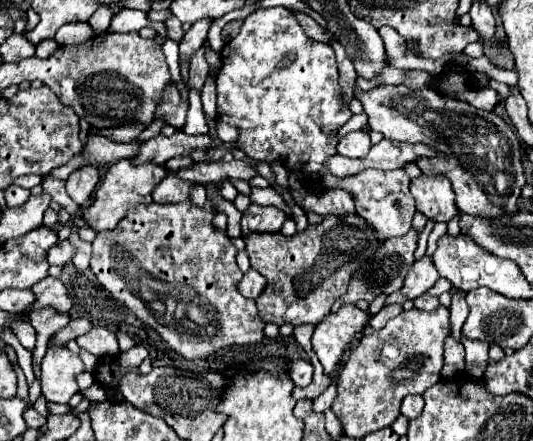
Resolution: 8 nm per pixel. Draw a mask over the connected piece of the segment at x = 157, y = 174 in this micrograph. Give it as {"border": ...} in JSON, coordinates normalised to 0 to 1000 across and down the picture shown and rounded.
{"border":[[[246,358],[212,367],[205,376],[189,422],[178,435],[174,463],[159,472],[156,494],[182,526],[212,522],[235,494],[235,481],[242,481],[242,472],[253,472],[257,463],[283,463],[287,458],[283,435],[313,395],[317,395],[317,385],[310,376],[298,376],[298,372],[250,372]]]}

